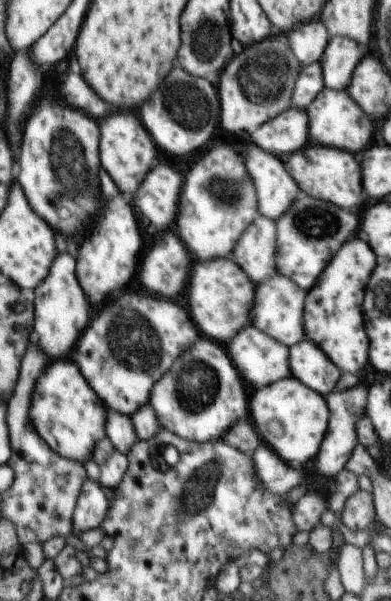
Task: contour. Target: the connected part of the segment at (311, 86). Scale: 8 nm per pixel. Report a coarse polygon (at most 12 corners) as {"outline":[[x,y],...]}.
{"outline":[[319,61],[302,67],[292,106],[307,109],[324,87]]}

